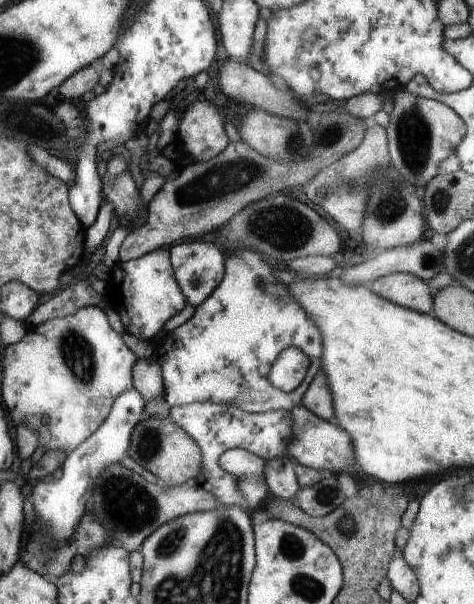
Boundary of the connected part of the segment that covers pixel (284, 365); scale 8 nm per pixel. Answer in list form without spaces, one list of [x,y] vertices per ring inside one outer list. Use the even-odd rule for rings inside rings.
[[[288,347],[278,354],[278,360],[274,362],[270,374],[267,374],[268,380],[276,388],[291,391],[300,384],[308,363],[308,357],[303,352]]]

